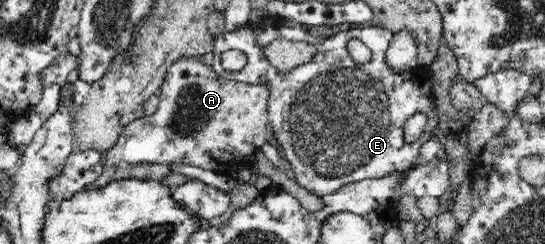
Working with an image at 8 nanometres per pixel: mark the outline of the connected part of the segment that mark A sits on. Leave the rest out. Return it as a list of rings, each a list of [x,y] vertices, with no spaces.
[[[184,58],[181,61],[174,62],[172,66],[169,67],[165,78],[163,79],[163,84],[161,89],[158,91],[159,94],[159,107],[154,115],[150,117],[140,117],[136,121],[128,123],[125,130],[119,135],[118,141],[110,148],[106,153],[101,155],[100,164],[104,170],[114,167],[114,169],[128,169],[130,165],[136,165],[136,163],[154,163],[154,164],[168,164],[169,162],[182,162],[184,165],[189,163],[191,166],[198,167],[204,170],[212,170],[217,173],[224,173],[226,176],[230,176],[230,179],[235,179],[238,175],[238,170],[240,168],[249,168],[250,162],[253,162],[253,155],[260,150],[262,145],[266,143],[268,139],[268,111],[270,104],[270,92],[266,89],[266,86],[262,84],[249,84],[242,83],[236,80],[226,80],[222,78],[219,73],[208,65],[202,63],[201,60],[194,58]]]

